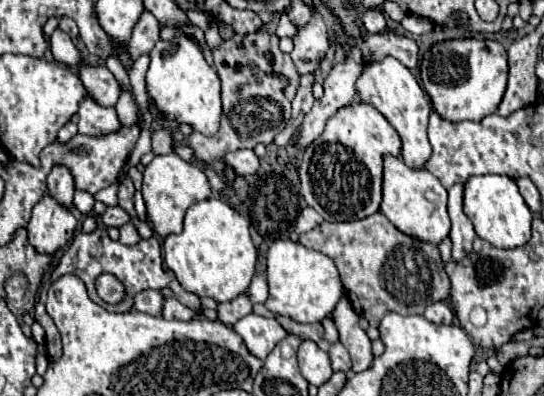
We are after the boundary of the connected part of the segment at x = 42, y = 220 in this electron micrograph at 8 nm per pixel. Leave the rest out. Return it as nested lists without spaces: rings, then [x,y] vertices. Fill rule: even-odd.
[[[45,195],[33,209],[27,225],[29,245],[41,255],[53,255],[73,239],[77,227],[75,215]]]

